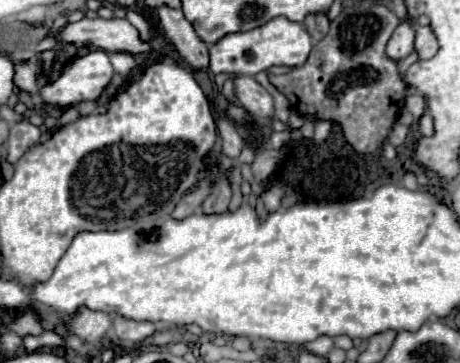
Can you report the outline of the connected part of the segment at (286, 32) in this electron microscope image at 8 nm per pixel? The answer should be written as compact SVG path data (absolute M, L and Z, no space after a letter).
M275 17L263 27L225 35L217 43L209 47L209 71L229 73L229 75L257 75L261 71L269 71L271 67L297 67L303 65L311 51L311 37L303 29L301 23L293 23L285 17Z

